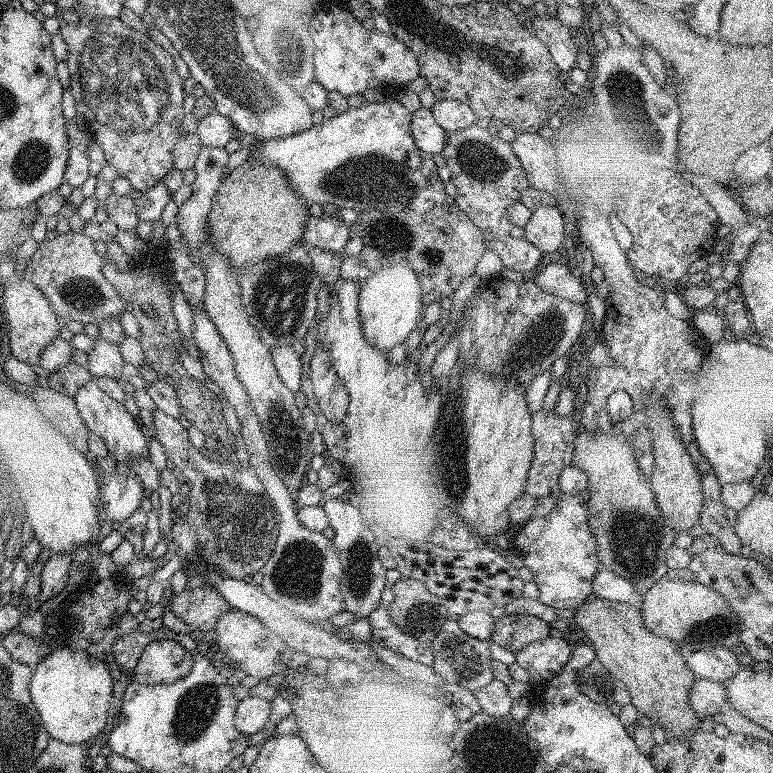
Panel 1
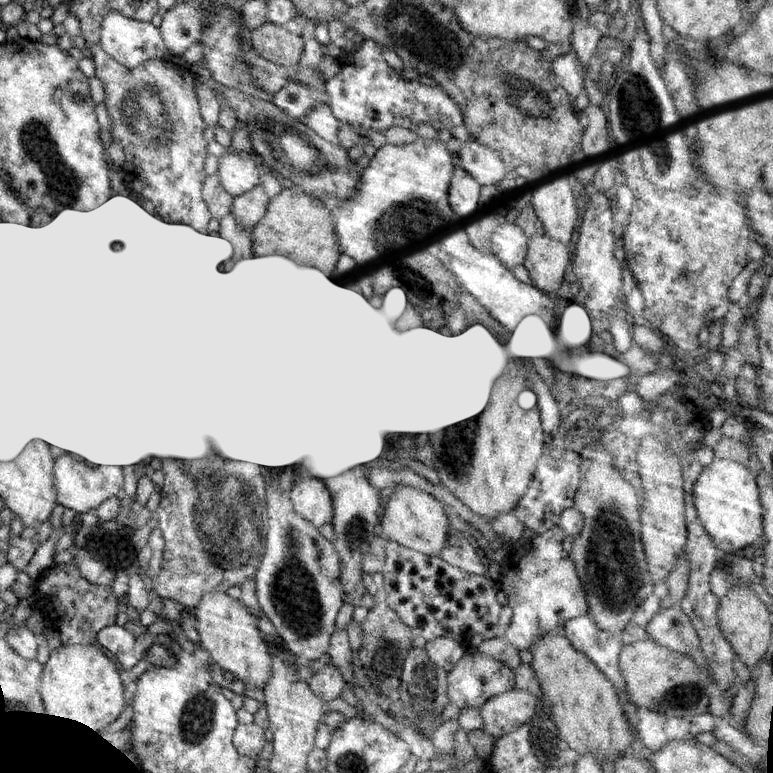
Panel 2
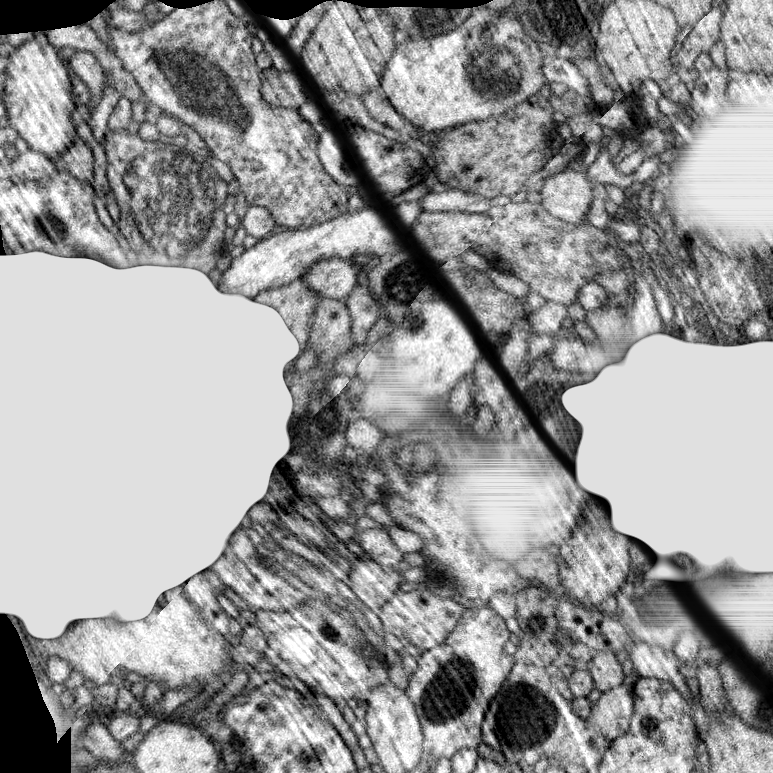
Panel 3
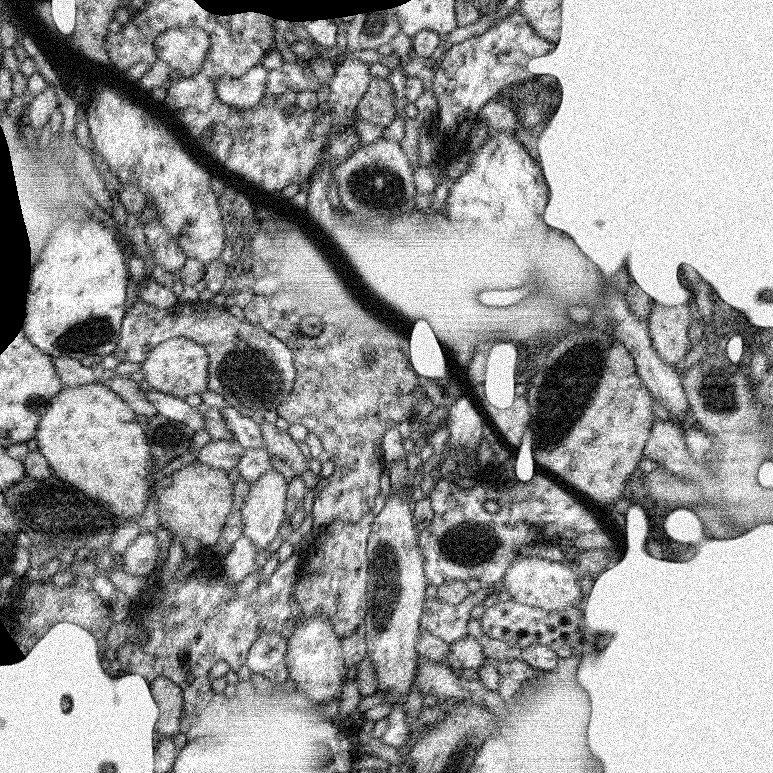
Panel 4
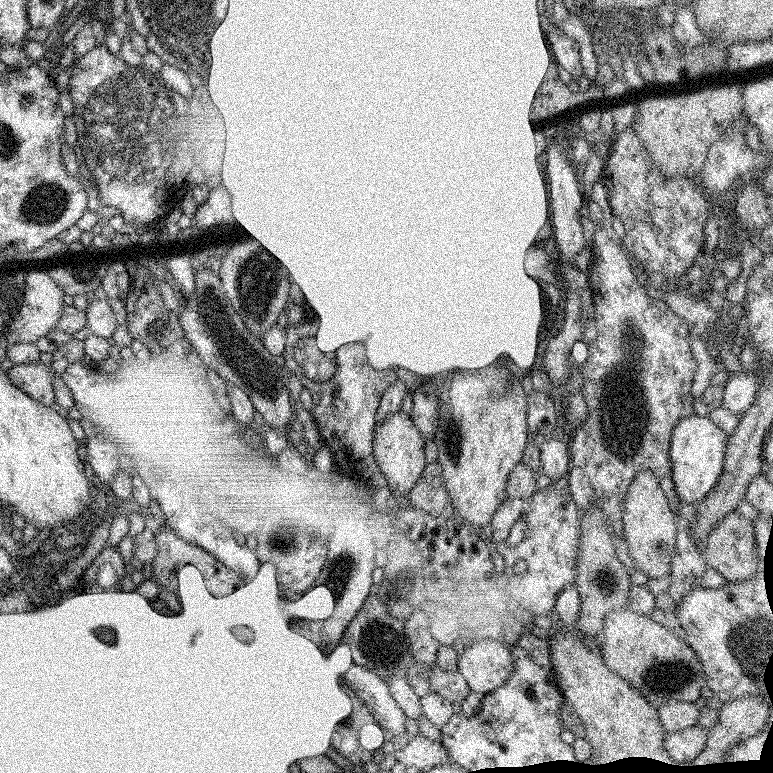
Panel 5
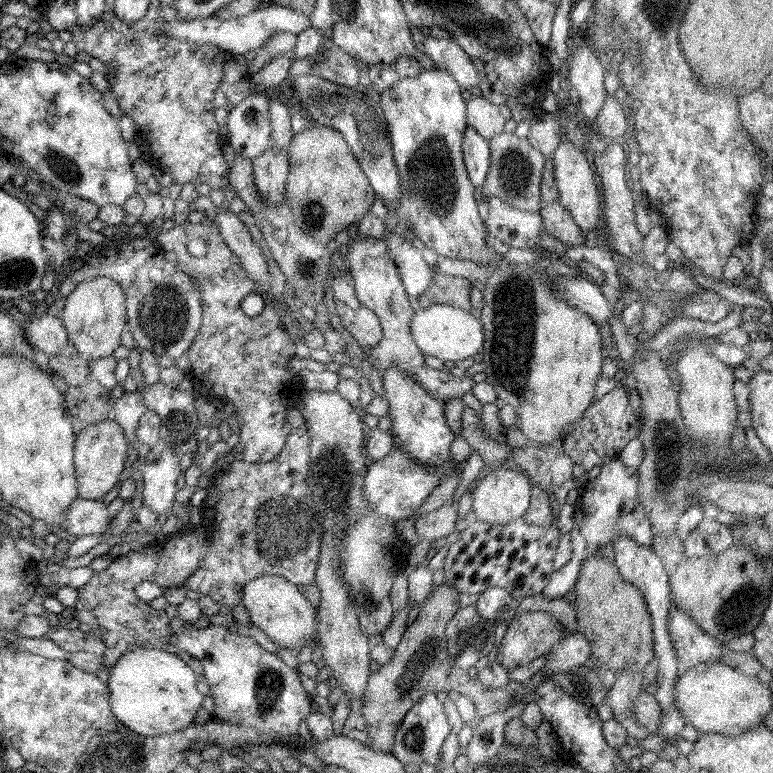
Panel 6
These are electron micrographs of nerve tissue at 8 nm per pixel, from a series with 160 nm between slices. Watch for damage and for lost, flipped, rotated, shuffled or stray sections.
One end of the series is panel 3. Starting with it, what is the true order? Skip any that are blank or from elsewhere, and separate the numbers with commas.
3, 5, 1, 2, 6, 4

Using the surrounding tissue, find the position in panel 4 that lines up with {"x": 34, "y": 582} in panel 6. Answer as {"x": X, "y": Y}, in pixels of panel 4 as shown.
{"x": 105, "y": 647}

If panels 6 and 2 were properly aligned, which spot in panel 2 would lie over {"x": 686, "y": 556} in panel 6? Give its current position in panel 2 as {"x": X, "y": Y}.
{"x": 640, "y": 626}

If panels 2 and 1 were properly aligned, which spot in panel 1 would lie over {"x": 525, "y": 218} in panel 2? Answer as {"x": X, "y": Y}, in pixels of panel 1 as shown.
{"x": 522, "y": 185}

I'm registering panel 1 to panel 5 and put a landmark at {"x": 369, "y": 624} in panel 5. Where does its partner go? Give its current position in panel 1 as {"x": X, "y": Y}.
{"x": 399, "y": 638}

